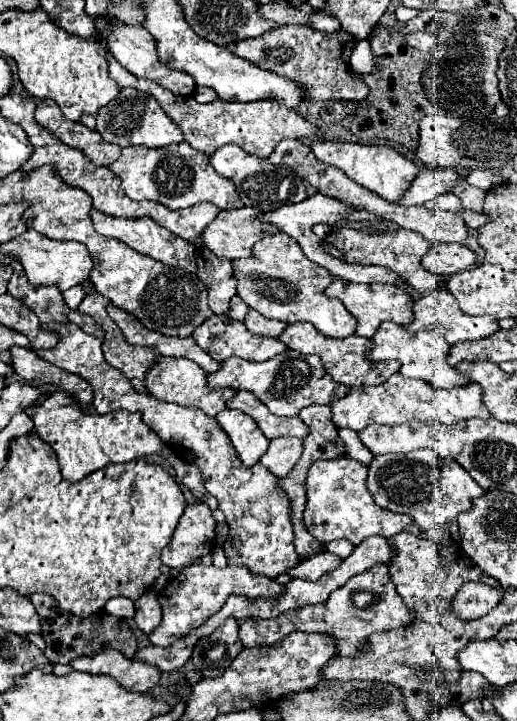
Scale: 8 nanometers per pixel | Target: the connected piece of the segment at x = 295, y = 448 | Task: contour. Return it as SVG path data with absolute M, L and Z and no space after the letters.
M278 437L270 441L268 451L262 455L260 463L268 467L276 477L286 477L294 463L298 461L298 455L302 455L302 441L300 439L286 439Z

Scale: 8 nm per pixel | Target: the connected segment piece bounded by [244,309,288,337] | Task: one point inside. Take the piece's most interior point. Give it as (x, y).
(254, 321)

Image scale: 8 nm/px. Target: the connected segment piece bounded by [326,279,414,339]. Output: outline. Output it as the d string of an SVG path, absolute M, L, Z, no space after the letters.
M336 279L326 289L326 295L338 297L344 303L344 307L356 317L356 321L358 321L356 333L360 337L372 339L374 333L378 331L380 323L384 323L384 321L394 321L398 325L410 325L414 321L414 311L412 311L414 309L414 299L402 285L392 285L392 283L360 285L360 283L348 283L348 281Z

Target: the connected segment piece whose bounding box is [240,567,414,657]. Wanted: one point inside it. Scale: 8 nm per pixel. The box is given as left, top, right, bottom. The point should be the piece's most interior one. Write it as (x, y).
(350, 623)

